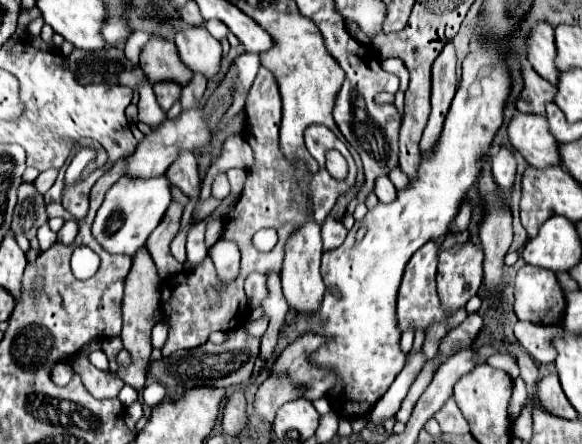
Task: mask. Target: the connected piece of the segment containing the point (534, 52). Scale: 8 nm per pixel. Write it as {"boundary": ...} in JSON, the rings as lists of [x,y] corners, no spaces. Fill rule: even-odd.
{"boundary":[[[547,23],[537,25],[531,31],[531,37],[527,41],[529,49],[529,63],[533,69],[547,79],[549,83],[557,85],[559,83],[559,69],[555,67],[555,35],[553,27]]]}

